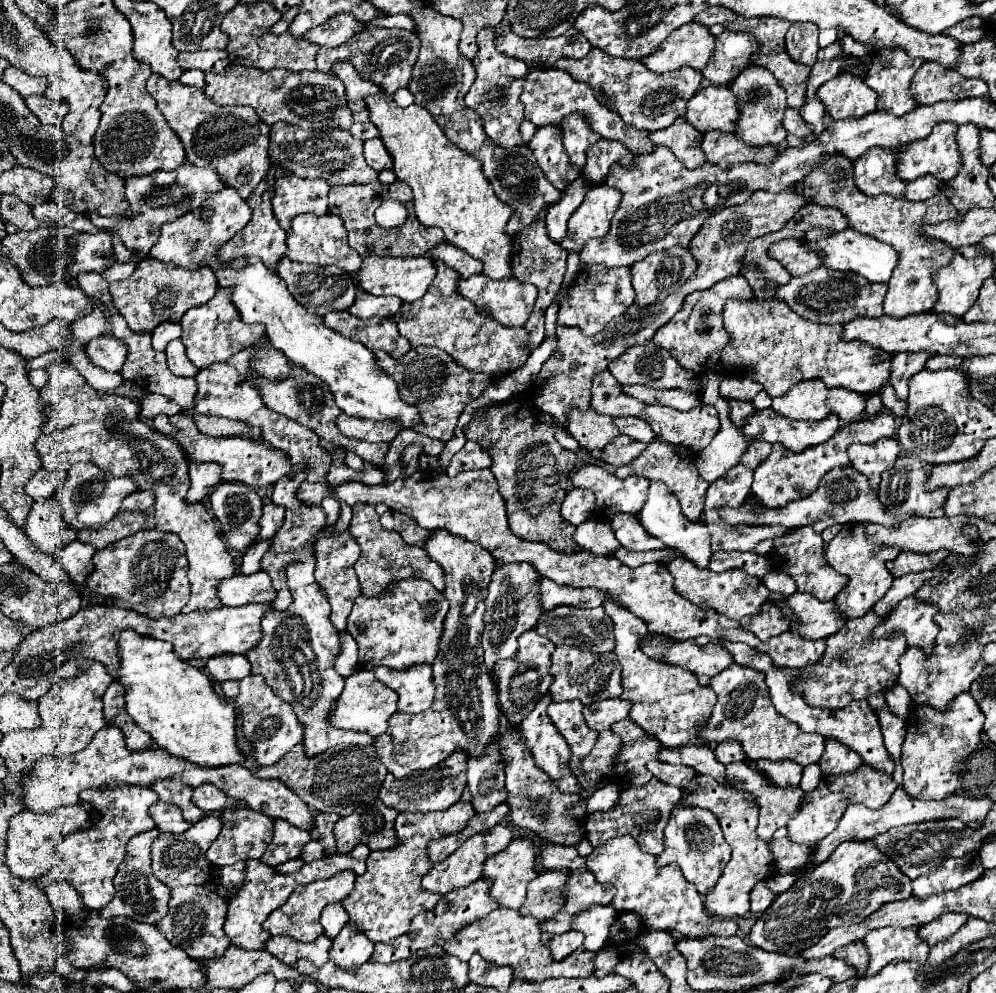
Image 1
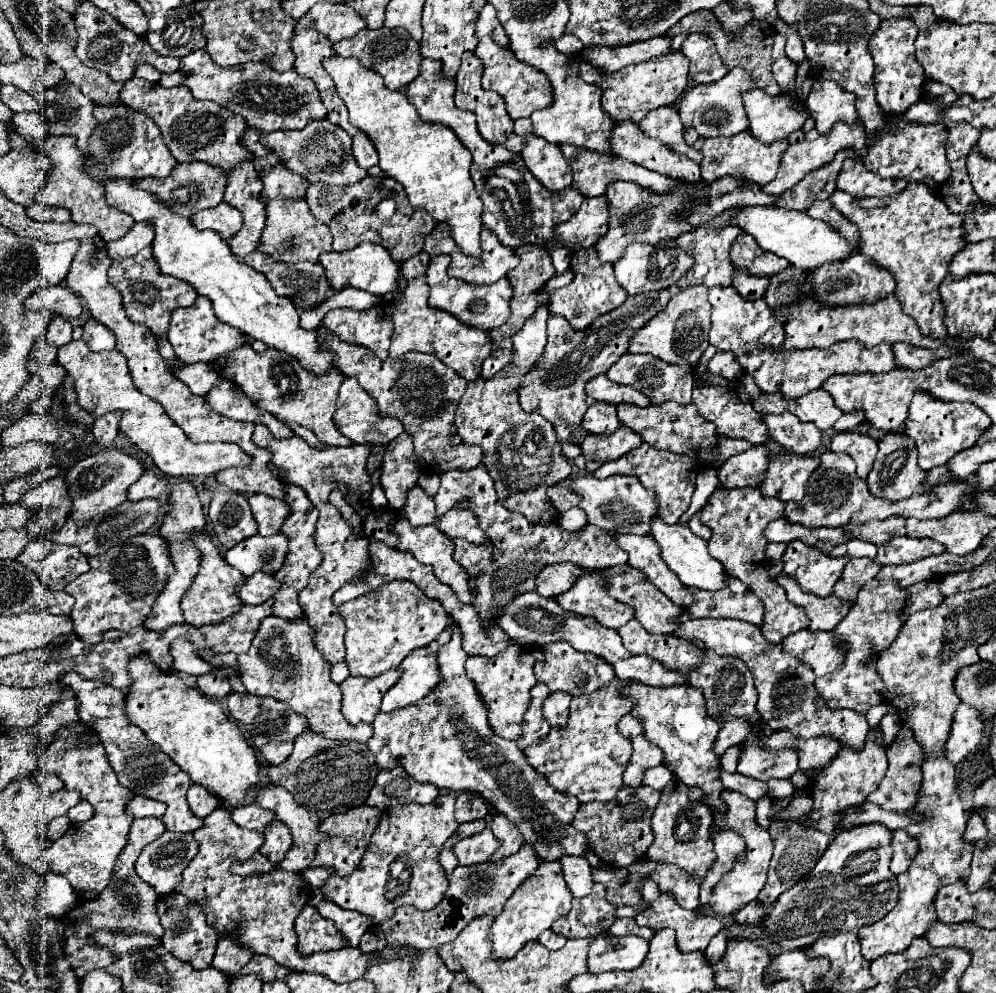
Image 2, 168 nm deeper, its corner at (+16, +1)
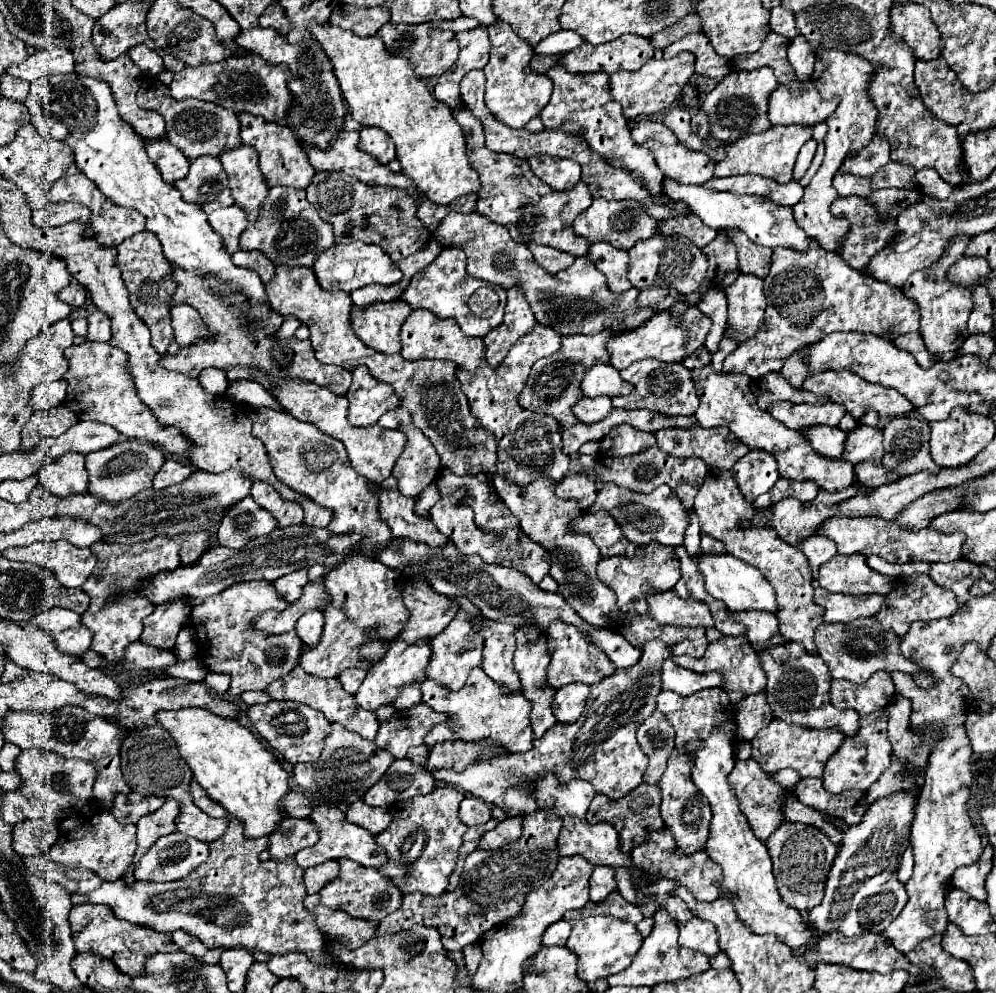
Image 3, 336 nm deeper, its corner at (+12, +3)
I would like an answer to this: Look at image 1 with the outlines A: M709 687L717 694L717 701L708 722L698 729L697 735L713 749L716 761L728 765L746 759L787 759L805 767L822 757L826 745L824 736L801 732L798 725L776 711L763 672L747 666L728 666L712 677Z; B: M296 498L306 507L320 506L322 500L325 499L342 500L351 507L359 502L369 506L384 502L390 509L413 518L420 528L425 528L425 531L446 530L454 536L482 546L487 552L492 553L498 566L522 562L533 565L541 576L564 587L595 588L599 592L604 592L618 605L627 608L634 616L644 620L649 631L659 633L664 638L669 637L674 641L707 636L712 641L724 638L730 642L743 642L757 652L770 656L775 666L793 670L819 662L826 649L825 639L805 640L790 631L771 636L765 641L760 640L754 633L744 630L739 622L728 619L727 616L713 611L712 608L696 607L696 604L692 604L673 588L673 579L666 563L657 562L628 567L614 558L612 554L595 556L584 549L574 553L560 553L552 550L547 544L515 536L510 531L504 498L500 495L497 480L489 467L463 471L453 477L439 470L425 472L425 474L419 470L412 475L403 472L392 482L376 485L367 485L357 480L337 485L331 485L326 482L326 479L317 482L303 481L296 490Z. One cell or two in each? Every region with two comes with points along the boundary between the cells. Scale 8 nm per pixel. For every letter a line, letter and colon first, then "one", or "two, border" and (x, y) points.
A: two, border (713, 749), (718, 743), (727, 739), (735, 739), (747, 758)
B: one

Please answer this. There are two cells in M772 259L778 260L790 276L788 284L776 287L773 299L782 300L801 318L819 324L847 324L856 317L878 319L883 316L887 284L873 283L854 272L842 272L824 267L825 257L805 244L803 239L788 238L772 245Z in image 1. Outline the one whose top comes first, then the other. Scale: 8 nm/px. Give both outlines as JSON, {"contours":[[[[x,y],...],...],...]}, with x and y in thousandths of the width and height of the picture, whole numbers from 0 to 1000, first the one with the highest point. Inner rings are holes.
{"contours":[[[[791,240],[775,247],[772,251],[775,261],[781,262],[791,278],[806,278],[826,267],[828,259],[808,246],[806,241]]],[[[825,267],[806,278],[793,278],[791,286],[779,289],[776,301],[785,302],[804,320],[822,326],[850,326],[859,319],[882,321],[887,318],[891,286],[877,285],[857,274],[834,272]]]]}

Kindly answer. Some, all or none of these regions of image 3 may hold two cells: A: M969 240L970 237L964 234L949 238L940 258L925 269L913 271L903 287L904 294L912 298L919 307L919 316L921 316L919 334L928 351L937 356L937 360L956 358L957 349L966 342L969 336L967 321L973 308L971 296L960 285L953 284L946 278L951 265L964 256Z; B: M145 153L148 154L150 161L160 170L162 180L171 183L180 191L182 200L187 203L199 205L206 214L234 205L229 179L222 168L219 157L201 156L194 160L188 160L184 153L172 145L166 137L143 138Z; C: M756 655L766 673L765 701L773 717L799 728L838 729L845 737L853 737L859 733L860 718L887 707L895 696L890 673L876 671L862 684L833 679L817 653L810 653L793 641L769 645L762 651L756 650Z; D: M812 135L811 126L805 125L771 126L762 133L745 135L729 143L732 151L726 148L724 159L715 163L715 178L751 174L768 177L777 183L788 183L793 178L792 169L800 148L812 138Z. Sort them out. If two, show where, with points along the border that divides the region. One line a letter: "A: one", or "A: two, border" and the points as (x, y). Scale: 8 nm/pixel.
A: one
B: two, border (190, 160), (187, 173), (172, 183)
C: two, border (832, 678), (828, 687), (829, 701), (839, 709), (852, 708), (860, 717)
D: one

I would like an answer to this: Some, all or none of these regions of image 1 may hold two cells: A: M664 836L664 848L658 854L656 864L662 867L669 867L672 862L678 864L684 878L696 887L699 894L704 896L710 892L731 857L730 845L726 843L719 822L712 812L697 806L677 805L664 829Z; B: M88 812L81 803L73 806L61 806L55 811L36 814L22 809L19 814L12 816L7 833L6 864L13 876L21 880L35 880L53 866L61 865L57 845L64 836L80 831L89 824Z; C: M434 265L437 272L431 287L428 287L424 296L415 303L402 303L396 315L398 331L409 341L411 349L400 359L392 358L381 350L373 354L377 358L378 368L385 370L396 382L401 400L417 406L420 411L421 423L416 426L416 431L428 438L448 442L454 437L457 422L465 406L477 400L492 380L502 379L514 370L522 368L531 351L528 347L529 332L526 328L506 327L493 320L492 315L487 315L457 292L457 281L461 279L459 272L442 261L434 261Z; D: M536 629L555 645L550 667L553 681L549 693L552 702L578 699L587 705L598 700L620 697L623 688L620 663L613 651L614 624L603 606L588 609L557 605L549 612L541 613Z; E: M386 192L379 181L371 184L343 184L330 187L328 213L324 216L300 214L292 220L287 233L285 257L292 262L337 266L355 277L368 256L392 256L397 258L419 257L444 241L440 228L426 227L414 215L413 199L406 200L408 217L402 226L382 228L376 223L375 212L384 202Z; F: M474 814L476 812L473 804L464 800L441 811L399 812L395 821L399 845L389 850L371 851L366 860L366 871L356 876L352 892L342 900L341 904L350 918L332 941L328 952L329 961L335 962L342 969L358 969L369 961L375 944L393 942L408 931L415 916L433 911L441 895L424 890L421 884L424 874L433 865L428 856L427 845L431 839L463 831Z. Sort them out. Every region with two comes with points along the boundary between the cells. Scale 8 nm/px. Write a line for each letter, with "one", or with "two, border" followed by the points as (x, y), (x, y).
A: one
B: one
C: two, border (411, 347), (417, 345), (436, 346), (467, 369), (483, 372), (491, 380)
D: two, border (555, 645), (573, 645), (586, 651), (601, 654), (613, 651)
E: two, border (328, 213), (336, 213), (340, 217), (346, 231), (347, 242), (362, 259)
F: two, border (347, 923), (358, 928), (375, 943)

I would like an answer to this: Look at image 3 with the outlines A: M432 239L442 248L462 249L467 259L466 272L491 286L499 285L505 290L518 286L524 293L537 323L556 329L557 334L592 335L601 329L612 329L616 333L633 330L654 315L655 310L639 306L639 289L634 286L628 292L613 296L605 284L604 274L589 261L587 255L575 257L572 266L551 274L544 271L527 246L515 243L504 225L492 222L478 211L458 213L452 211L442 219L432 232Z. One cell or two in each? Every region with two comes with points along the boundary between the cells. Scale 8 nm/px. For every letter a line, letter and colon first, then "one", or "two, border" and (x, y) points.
A: one

